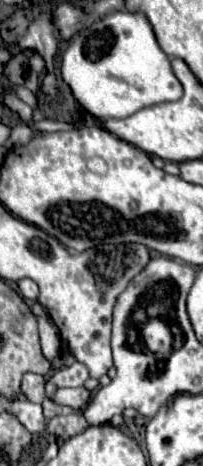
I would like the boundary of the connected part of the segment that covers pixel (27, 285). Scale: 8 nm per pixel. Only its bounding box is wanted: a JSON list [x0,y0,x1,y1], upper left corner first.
[17,278,39,300]

